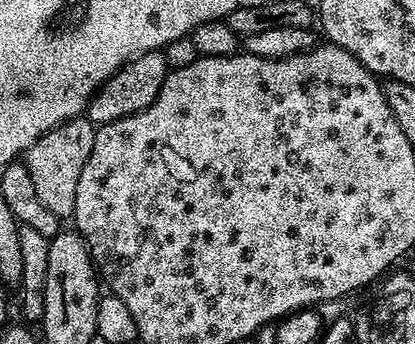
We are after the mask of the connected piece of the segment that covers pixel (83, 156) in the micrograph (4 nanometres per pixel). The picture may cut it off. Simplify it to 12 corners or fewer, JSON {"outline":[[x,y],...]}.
{"outline":[[81,116],[22,155],[38,197],[72,218],[97,127]]}

